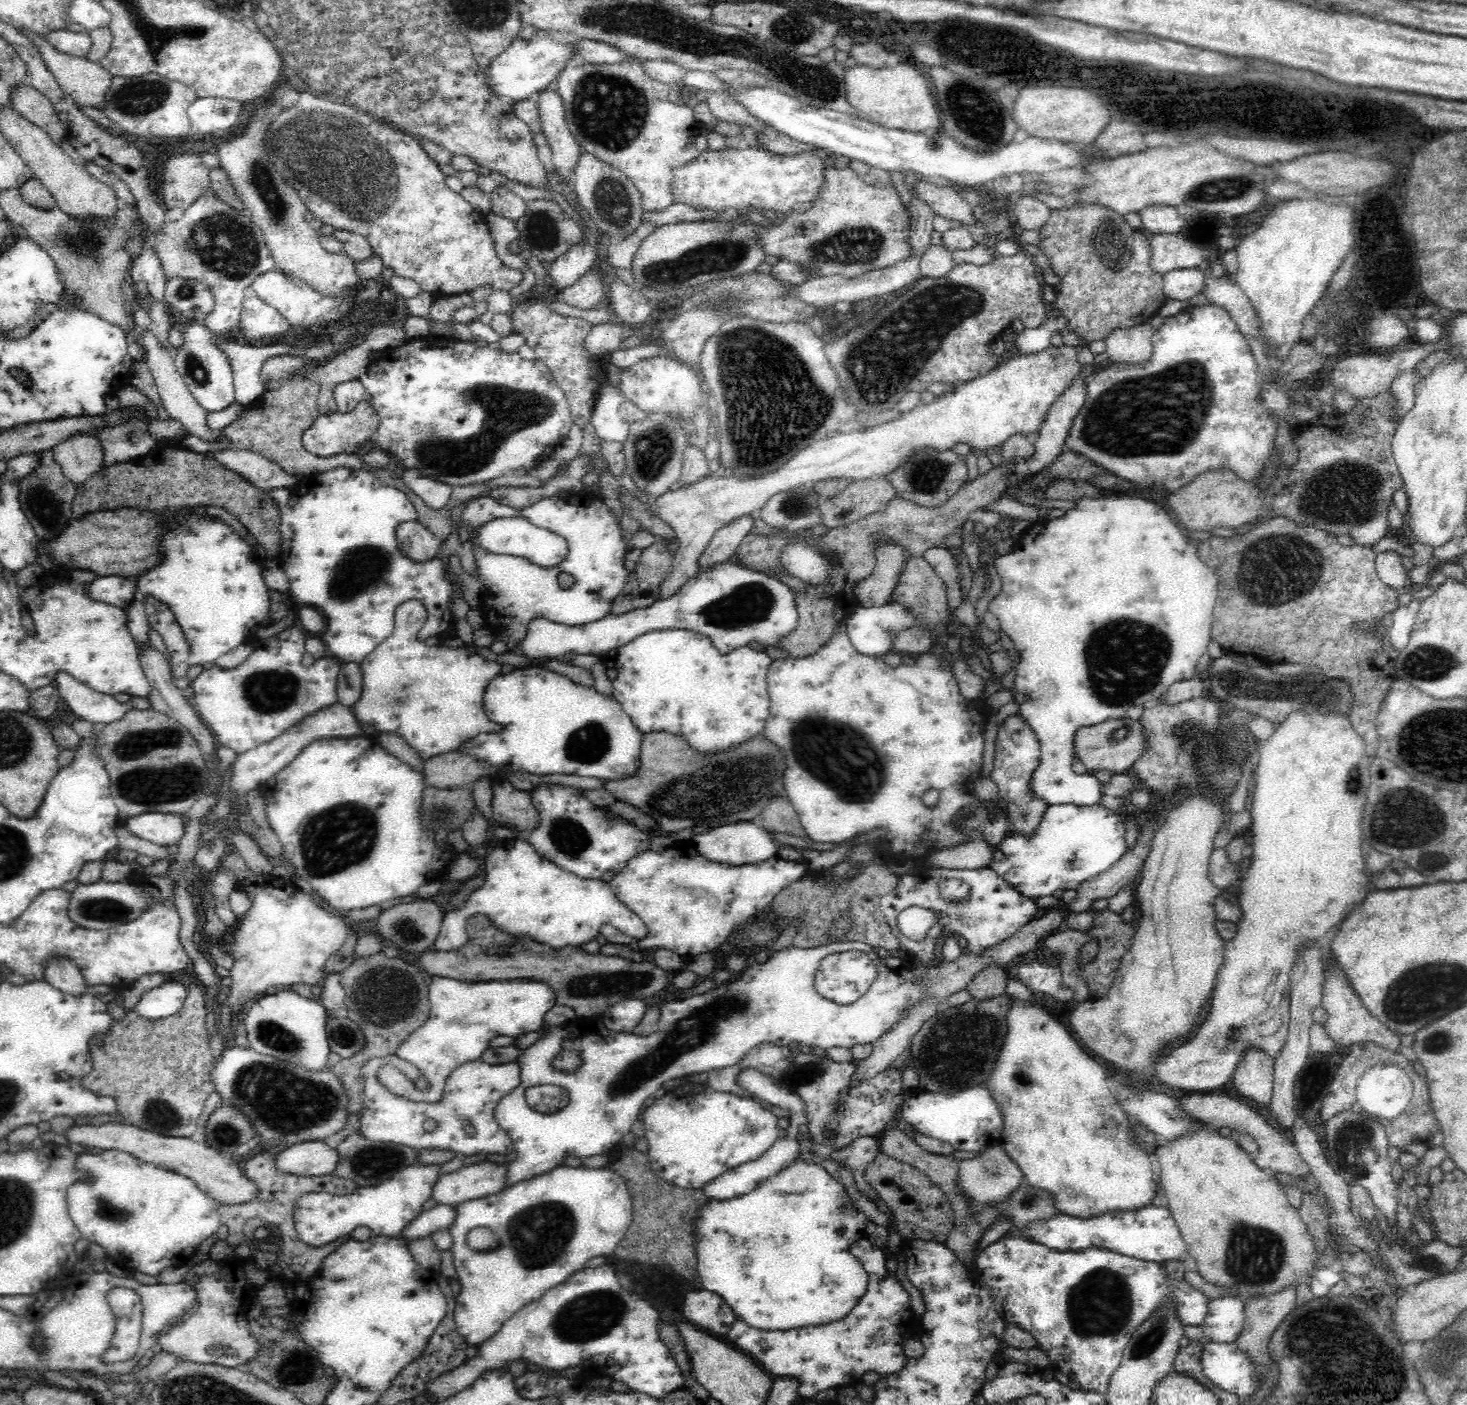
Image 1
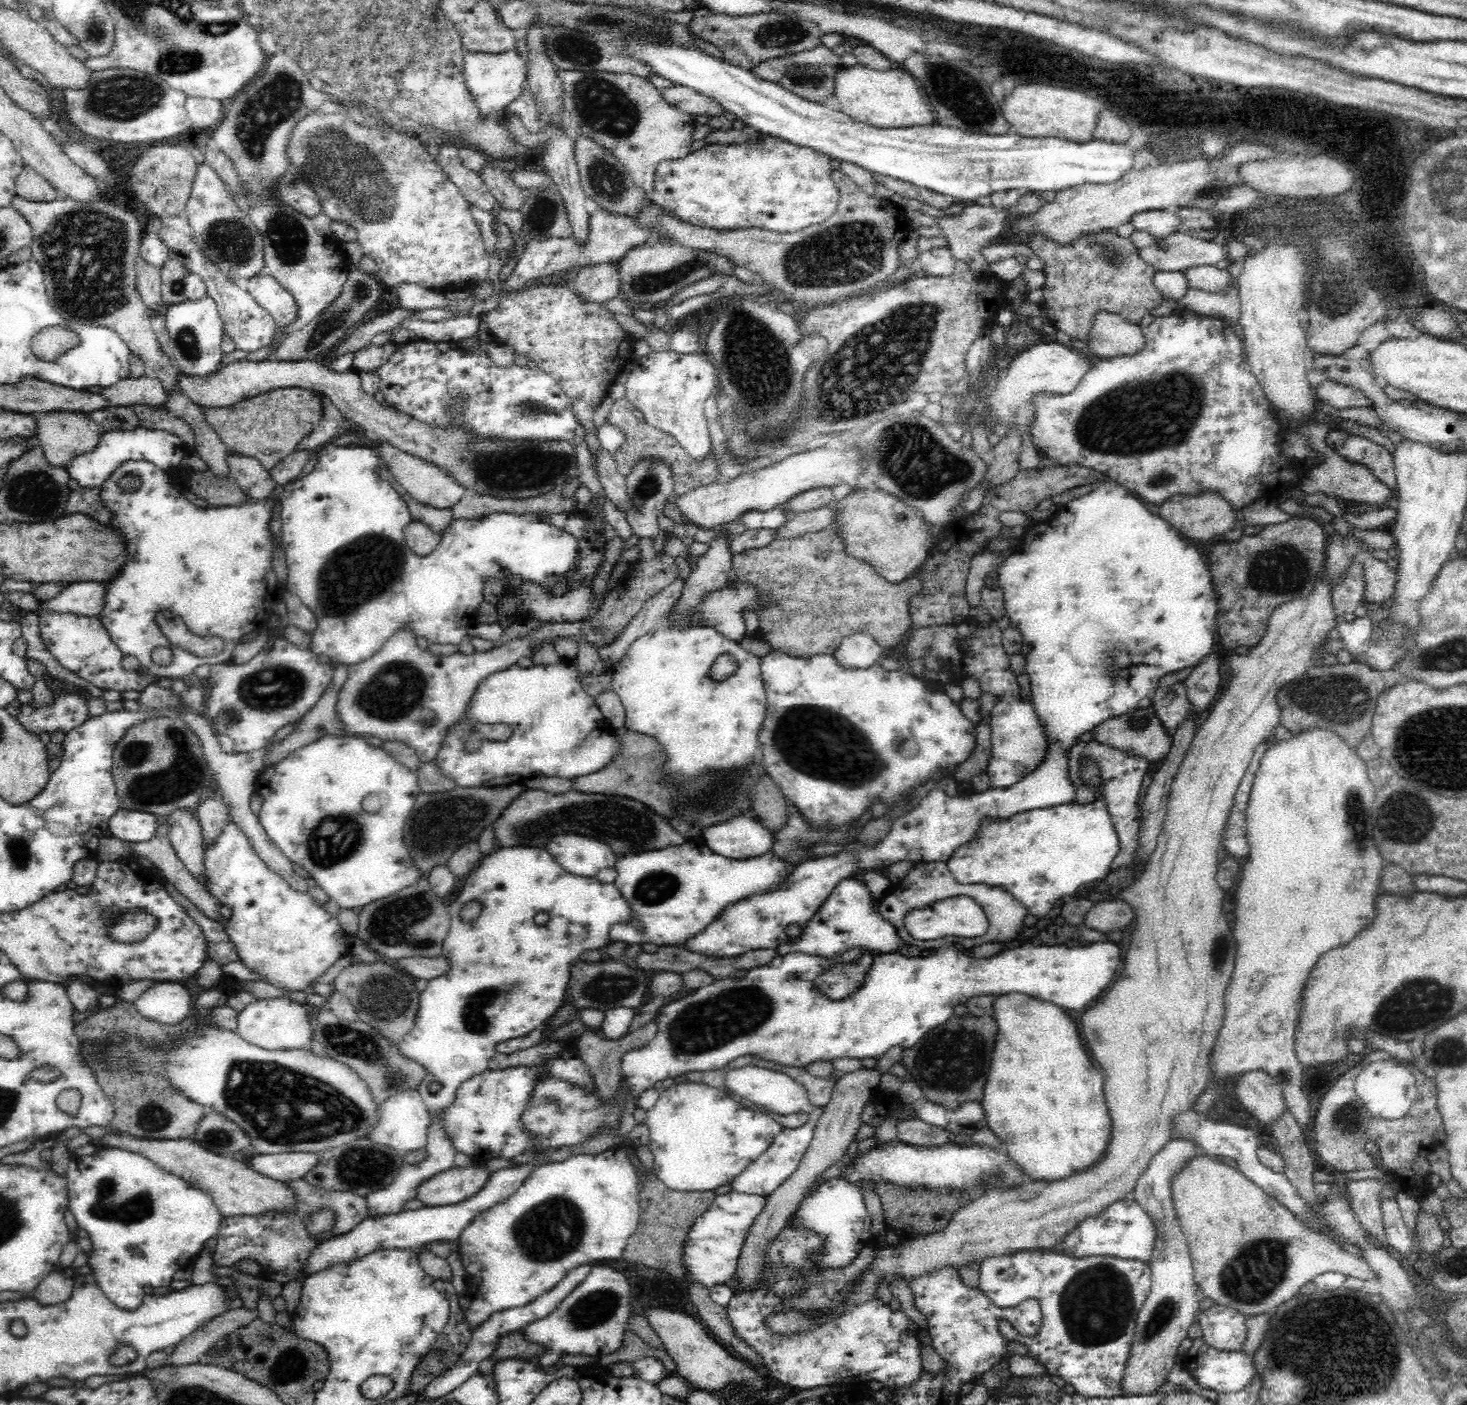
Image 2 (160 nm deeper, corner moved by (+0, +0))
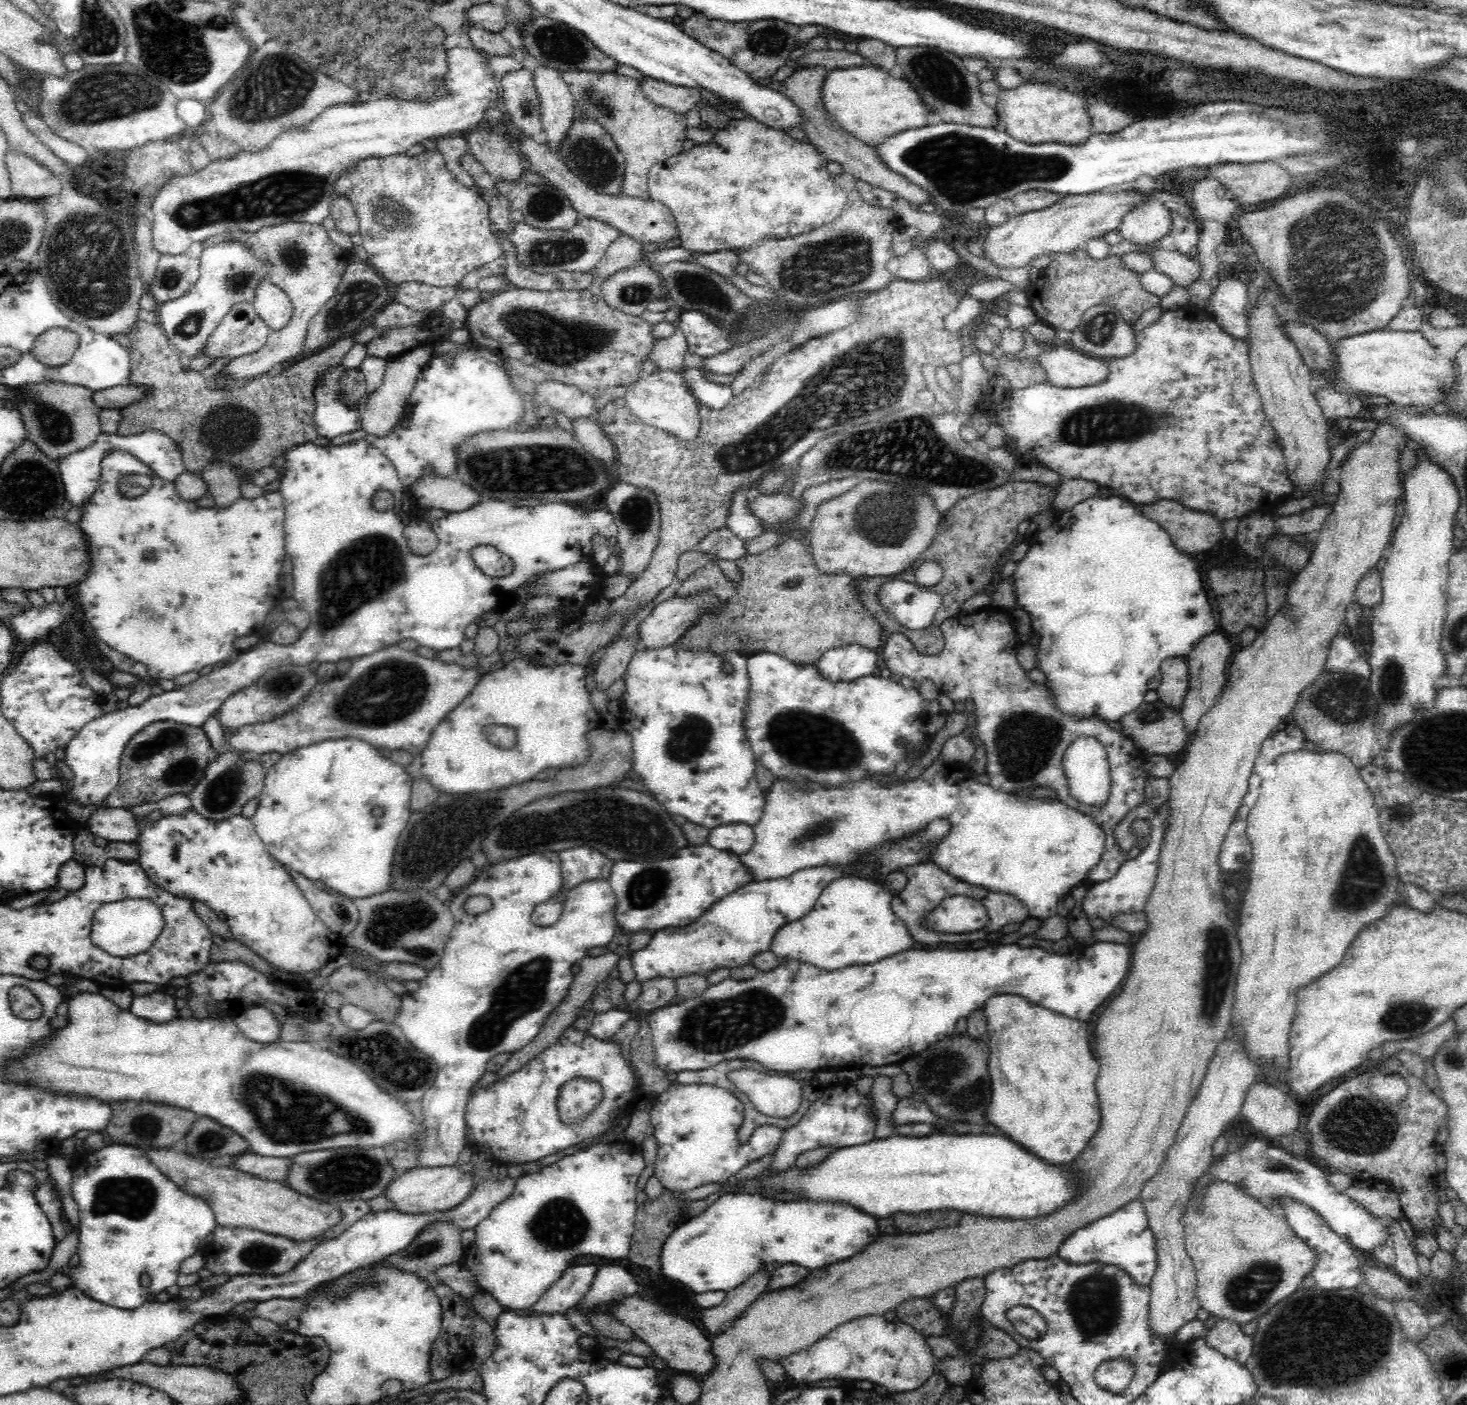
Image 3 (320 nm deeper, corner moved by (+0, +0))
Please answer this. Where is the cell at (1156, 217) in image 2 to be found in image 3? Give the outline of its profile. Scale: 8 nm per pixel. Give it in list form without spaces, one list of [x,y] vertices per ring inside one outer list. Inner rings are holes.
[[[1154,194],[1124,214],[1119,228],[1120,238],[1135,246],[1144,246],[1166,236],[1172,228],[1169,208]]]

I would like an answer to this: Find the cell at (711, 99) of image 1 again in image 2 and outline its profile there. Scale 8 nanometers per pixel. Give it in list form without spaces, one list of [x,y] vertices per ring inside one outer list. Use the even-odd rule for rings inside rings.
[[[673,85],[664,88],[663,97],[666,101],[678,110],[693,116],[705,114],[707,117],[722,115],[723,106],[720,106],[714,99],[705,94],[696,92],[691,88]]]

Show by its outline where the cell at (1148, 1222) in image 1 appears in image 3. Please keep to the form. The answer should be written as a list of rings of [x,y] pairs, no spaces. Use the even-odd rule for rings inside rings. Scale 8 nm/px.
[[[1138,1198],[1072,1232],[1059,1246],[1057,1255],[1075,1264],[1101,1262],[1117,1266],[1127,1271],[1136,1283],[1149,1287],[1157,1267],[1156,1239],[1149,1227],[1144,1205]]]

